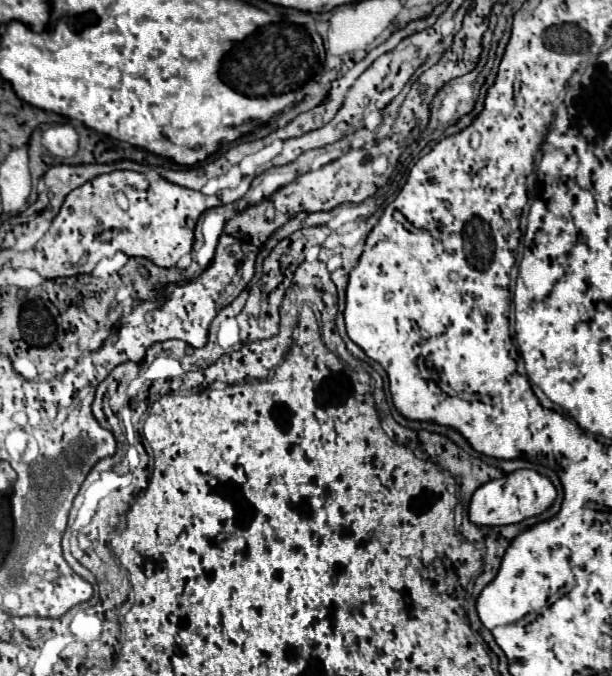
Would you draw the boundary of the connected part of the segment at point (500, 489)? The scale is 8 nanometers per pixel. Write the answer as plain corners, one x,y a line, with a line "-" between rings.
515,470
499,480
491,480
475,490
469,504
469,520
477,526
507,526
521,520
541,516
553,506
557,490
547,476
541,476
535,470

